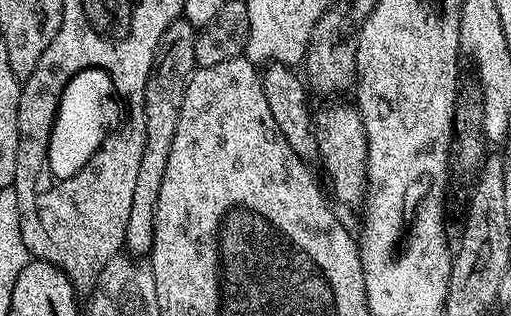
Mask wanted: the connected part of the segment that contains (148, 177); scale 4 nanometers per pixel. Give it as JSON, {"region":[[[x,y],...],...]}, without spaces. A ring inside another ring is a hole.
{"region":[[[181,17],[174,20],[166,29],[166,33],[162,33],[162,41],[158,41],[150,77],[146,81],[144,90],[146,149],[142,149],[142,162],[138,168],[138,185],[134,185],[134,197],[130,204],[130,221],[126,221],[124,238],[125,248],[136,257],[147,256],[152,250],[158,193],[162,190],[162,177],[166,177],[166,161],[170,161],[174,133],[178,133],[178,117],[182,113],[184,94],[190,77],[197,68],[194,57],[196,33],[197,28],[193,27],[187,19]]]}

